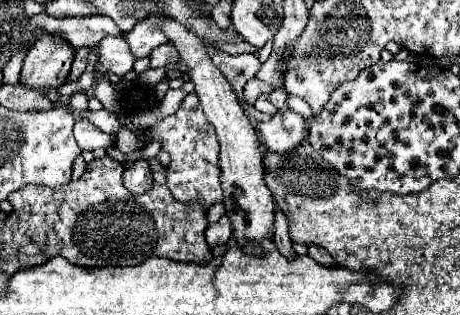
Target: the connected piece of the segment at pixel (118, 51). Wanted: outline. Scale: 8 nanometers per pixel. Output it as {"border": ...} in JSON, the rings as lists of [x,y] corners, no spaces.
{"border":[[[106,36],[98,42],[98,64],[96,72],[110,72],[124,76],[126,72],[132,70],[132,64],[136,62],[136,56],[126,48],[124,36]]]}

